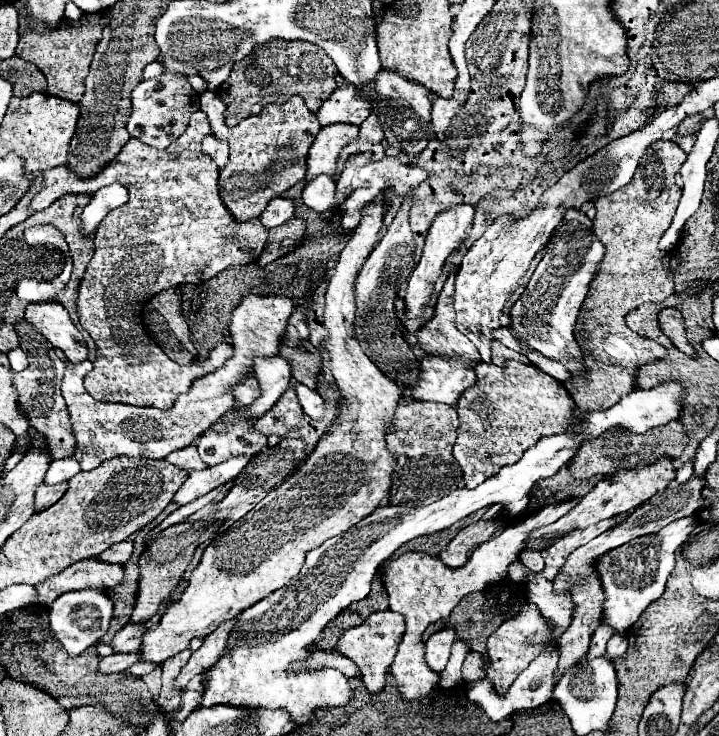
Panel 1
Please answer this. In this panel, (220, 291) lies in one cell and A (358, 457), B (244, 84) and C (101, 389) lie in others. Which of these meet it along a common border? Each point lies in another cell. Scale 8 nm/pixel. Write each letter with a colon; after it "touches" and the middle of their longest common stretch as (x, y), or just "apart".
A: touches (341, 251)
B: apart
C: touches (216, 273)

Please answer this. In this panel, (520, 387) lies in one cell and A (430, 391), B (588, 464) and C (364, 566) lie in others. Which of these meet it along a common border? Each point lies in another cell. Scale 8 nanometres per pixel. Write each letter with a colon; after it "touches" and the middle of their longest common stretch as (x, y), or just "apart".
A: touches (467, 388)
B: apart
C: touches (525, 450)

